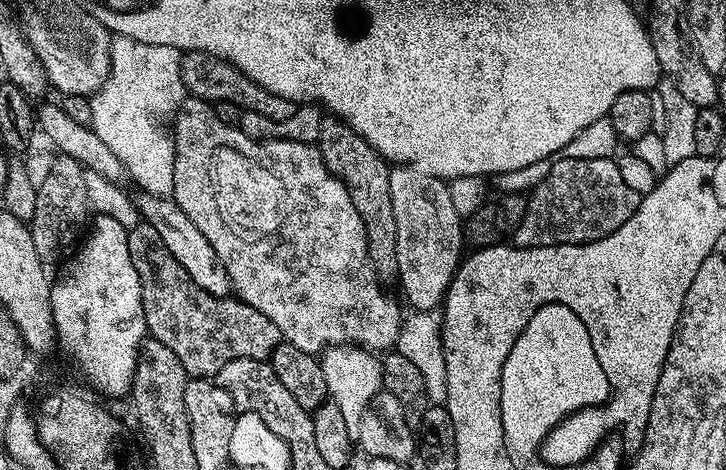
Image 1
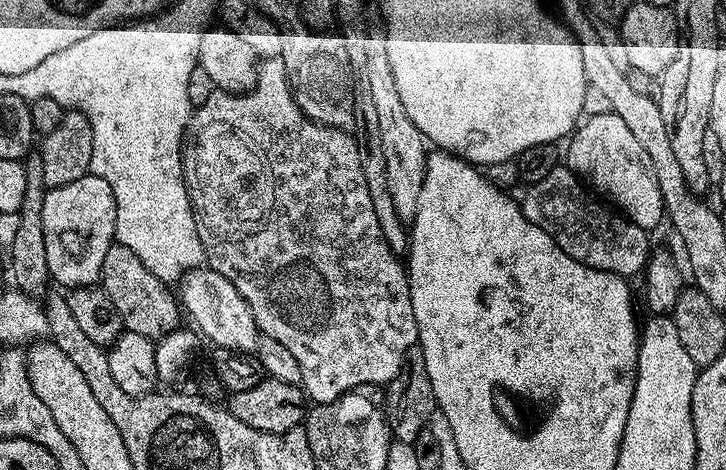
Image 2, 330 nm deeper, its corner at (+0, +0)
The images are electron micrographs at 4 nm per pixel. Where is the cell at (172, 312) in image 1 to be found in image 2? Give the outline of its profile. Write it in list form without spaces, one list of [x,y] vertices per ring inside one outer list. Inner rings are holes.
[[[115,242],[112,243],[110,250],[106,250],[106,259],[102,261],[99,283],[110,298],[110,302],[114,302],[120,315],[120,321],[127,331],[161,338],[181,327],[182,308],[173,289],[171,292],[168,289],[171,287],[165,281],[150,274],[150,270],[146,270],[146,266],[142,266],[142,262],[138,258],[138,254],[134,254],[134,250]]]

